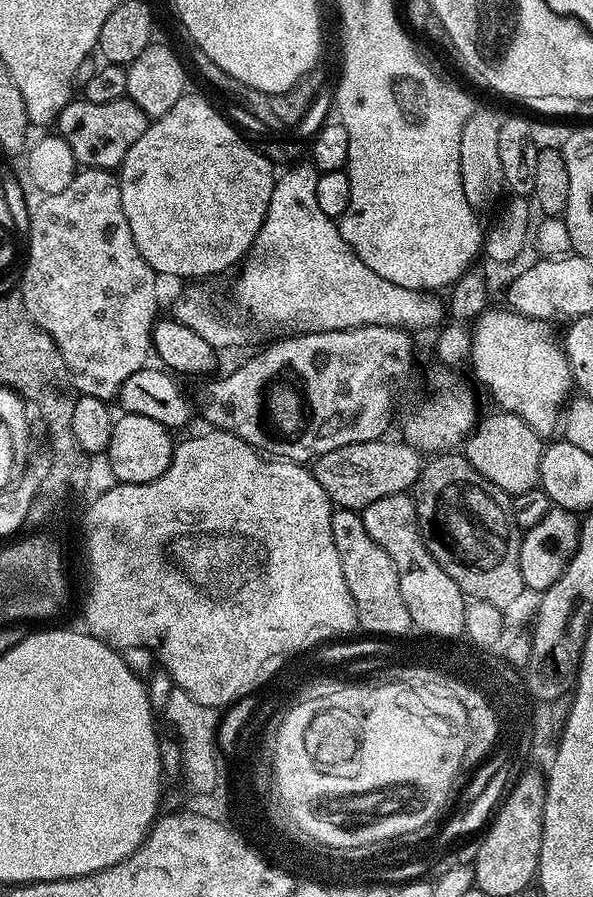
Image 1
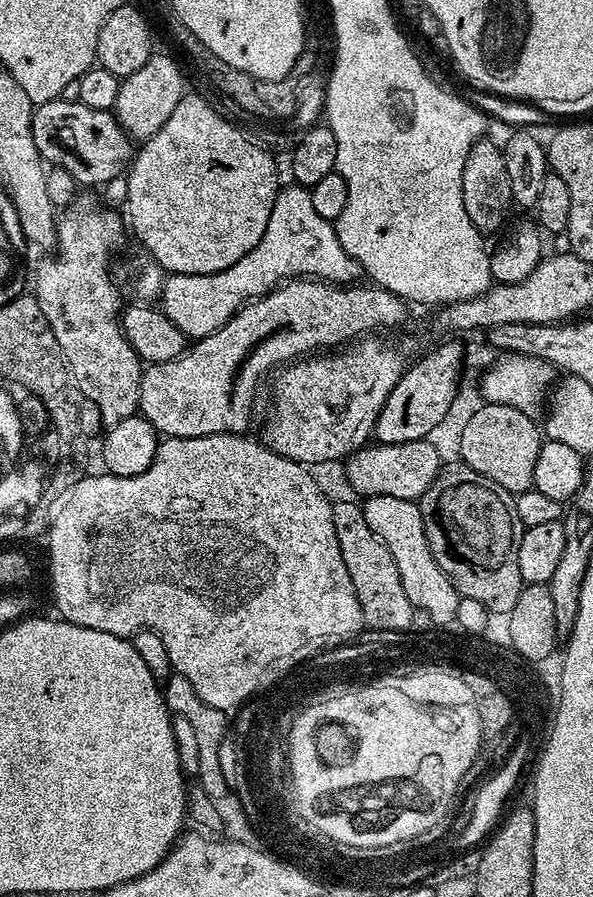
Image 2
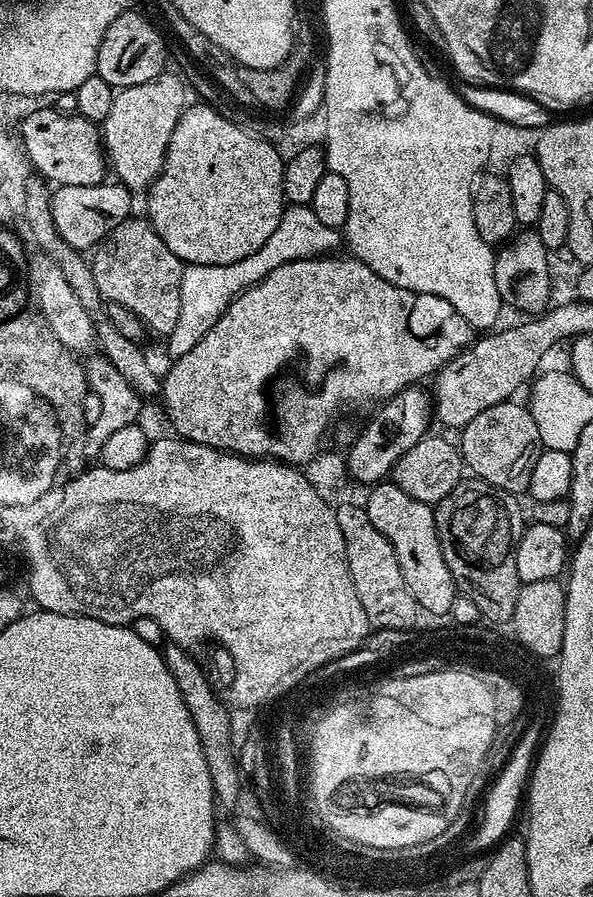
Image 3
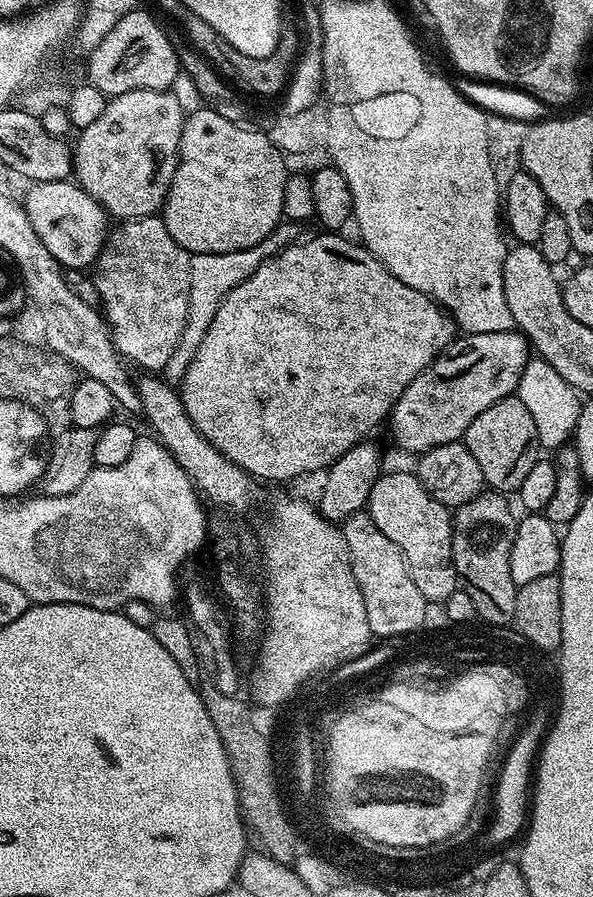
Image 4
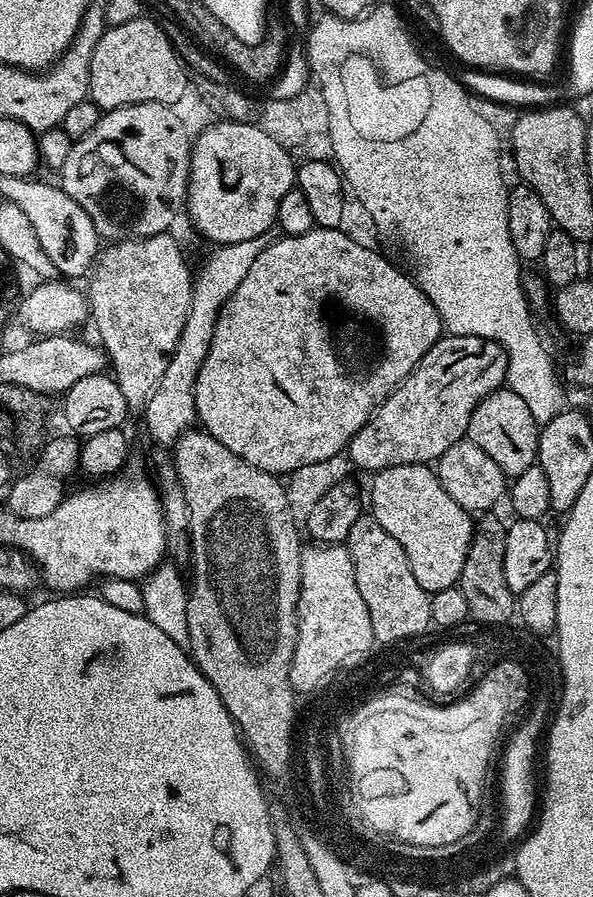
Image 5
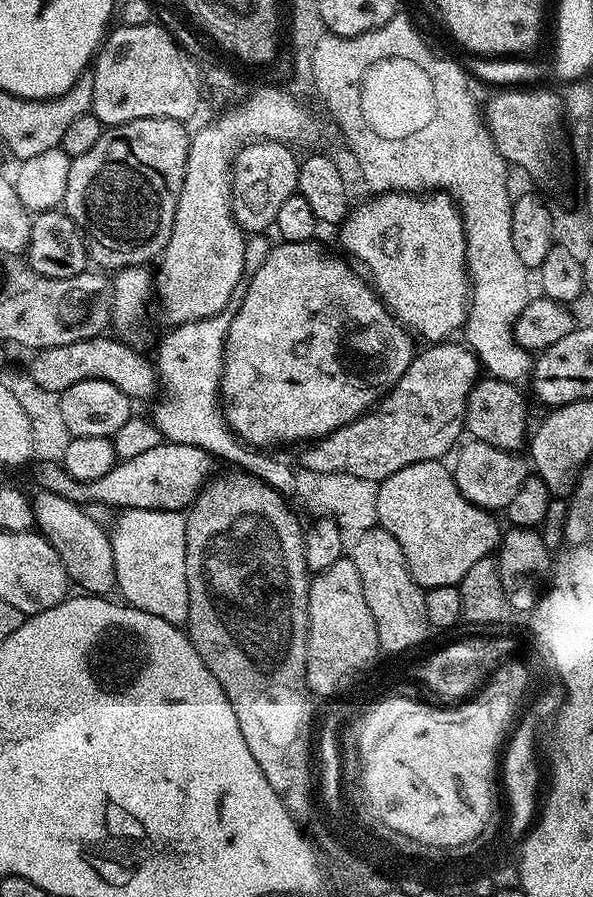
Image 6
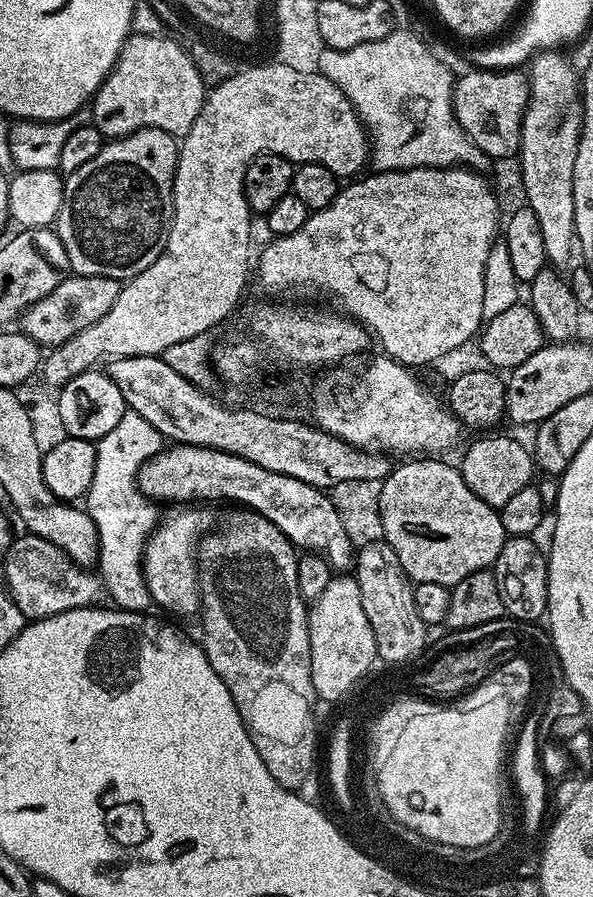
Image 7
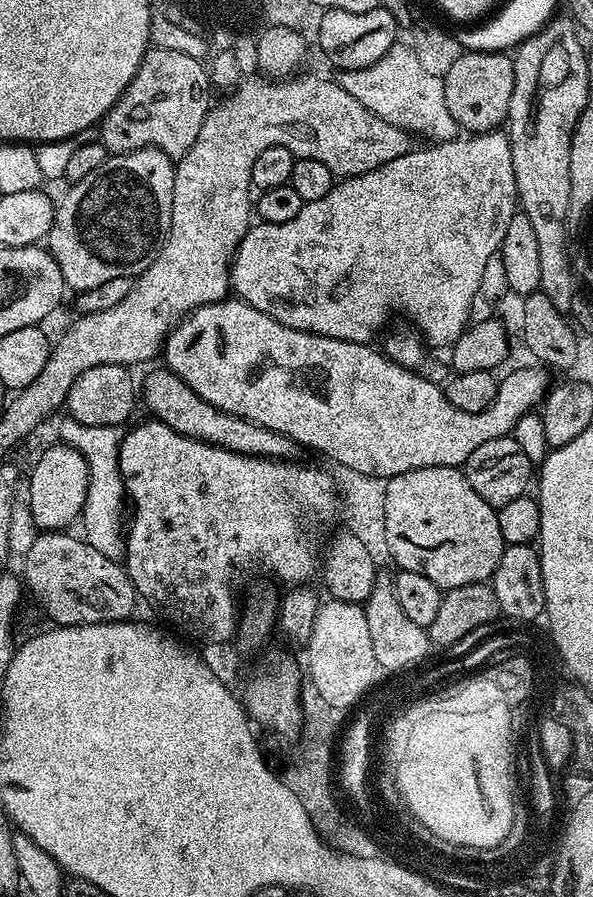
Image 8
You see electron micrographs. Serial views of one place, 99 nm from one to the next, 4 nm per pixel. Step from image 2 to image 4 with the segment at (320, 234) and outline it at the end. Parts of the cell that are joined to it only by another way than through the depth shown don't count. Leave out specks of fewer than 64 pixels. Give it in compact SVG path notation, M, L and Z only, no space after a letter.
M281 222L270 235L262 238L262 242L258 242L258 246L250 246L246 250L234 250L230 254L198 254L191 257L189 312L186 314L185 330L162 371L163 379L168 384L179 385L181 378L186 374L192 361L192 355L198 350L202 342L202 334L206 334L220 301L226 298L226 294L230 294L230 290L234 290L234 286L250 278L250 274L254 274L254 270L258 270L262 262L266 262L277 252L284 251L289 244L293 243L297 239L296 228L295 223Z

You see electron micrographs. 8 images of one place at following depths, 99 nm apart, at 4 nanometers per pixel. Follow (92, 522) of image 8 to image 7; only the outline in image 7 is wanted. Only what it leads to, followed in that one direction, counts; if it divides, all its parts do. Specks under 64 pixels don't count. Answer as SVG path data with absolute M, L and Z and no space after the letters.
M127 410L122 414L122 422L118 422L118 426L110 430L110 434L95 441L94 478L88 487L86 511L98 530L98 546L100 547L98 574L102 579L103 587L107 595L108 592L112 595L111 603L117 608L123 608L126 612L144 612L152 604L152 595L144 577L144 547L148 544L148 537L156 531L157 505L140 492L140 486L136 483L136 475L140 472L141 466L154 454L158 454L165 444L164 435L154 430L154 426L150 426L150 422L142 418L142 414Z

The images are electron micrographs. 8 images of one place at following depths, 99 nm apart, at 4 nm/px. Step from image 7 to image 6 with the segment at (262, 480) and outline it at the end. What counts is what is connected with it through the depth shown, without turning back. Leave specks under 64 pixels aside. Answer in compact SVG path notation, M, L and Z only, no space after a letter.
M162 442L154 446L154 450L146 450L135 458L120 460L97 480L72 480L64 472L63 463L52 458L41 459L39 463L36 468L39 487L43 491L72 500L75 504L114 504L118 510L141 508L159 512L184 512L191 508L196 501L196 495L213 475L214 460L206 450L198 446Z

